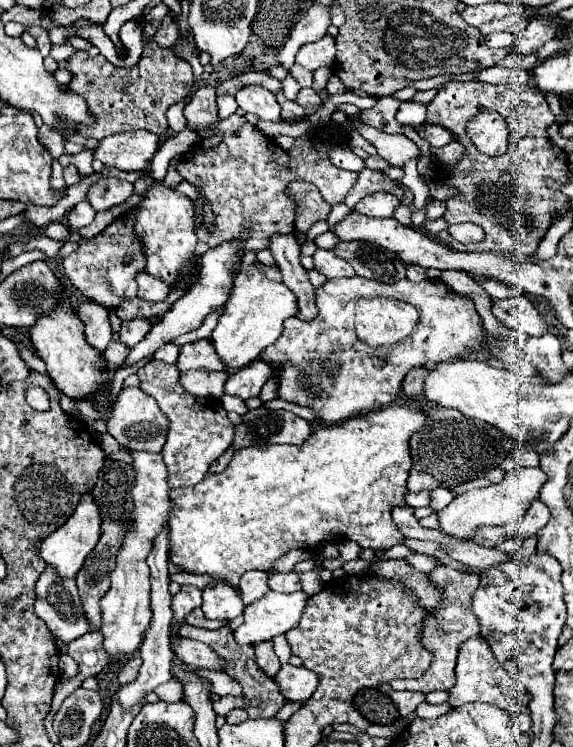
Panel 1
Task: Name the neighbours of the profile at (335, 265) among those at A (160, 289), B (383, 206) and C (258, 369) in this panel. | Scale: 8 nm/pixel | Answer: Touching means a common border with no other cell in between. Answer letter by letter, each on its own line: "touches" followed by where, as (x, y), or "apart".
A: apart
B: apart
C: apart

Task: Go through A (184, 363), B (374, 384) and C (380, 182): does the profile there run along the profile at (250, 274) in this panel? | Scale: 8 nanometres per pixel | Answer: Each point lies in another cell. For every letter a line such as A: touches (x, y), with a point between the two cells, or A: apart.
A: touches (216, 353)
B: touches (279, 336)
C: apart

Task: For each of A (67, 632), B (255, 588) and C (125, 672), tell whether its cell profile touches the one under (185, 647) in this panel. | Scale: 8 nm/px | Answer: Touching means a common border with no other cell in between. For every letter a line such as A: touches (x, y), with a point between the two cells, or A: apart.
A: apart
B: apart
C: apart

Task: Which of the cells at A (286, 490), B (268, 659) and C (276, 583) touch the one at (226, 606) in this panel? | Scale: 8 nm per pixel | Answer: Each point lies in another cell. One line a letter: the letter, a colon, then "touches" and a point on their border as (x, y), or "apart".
A: touches (232, 586)
B: apart
C: apart

